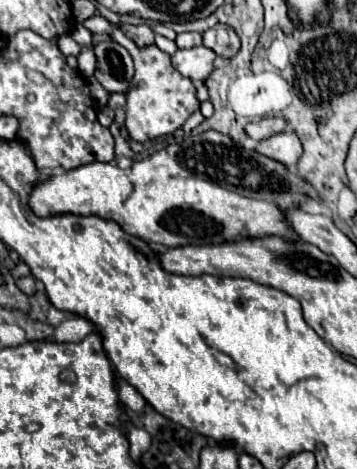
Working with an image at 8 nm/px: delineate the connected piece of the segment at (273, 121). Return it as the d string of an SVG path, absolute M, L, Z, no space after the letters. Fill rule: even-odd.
M272 116L272 118L264 118L264 120L258 120L258 122L248 124L246 126L246 132L254 140L264 140L264 138L270 138L270 136L282 132L286 126L288 126L288 122L284 118Z

